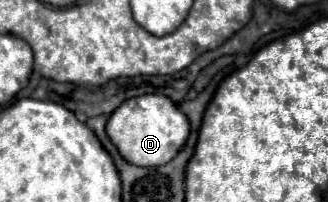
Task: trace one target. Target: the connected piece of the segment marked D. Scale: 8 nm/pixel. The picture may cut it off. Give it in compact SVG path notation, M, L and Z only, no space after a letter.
M145 94L125 100L107 122L107 136L119 154L135 166L161 166L175 158L189 138L189 120L167 96Z

